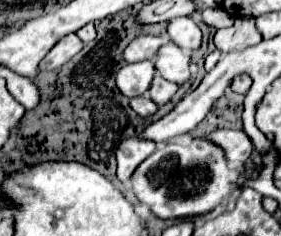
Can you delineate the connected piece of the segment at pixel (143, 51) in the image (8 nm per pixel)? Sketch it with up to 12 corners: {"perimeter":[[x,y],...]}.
{"perimeter":[[141,35],[123,53],[127,63],[155,59],[167,37]]}

